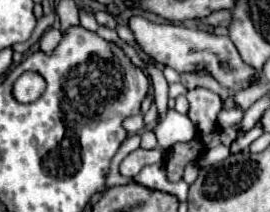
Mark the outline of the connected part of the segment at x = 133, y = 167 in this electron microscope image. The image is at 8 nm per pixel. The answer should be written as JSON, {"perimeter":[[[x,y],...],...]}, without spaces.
{"perimeter":[[[138,148],[134,152],[130,152],[122,162],[120,162],[120,174],[126,178],[134,178],[144,166],[148,164],[158,164],[162,162],[162,150],[154,148],[154,150],[144,150]]]}

